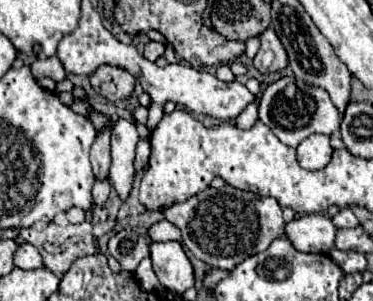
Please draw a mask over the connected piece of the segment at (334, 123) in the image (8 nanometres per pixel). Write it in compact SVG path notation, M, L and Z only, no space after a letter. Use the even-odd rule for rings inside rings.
M295 76L289 78L279 78L275 82L271 82L259 102L259 120L287 146L297 148L301 144L301 140L305 140L311 134L327 134L331 136L333 132L339 130L341 124L339 110L335 108L335 104L331 102L331 98L327 96L327 92L323 92L323 88L319 86L309 86L303 80L297 80Z

